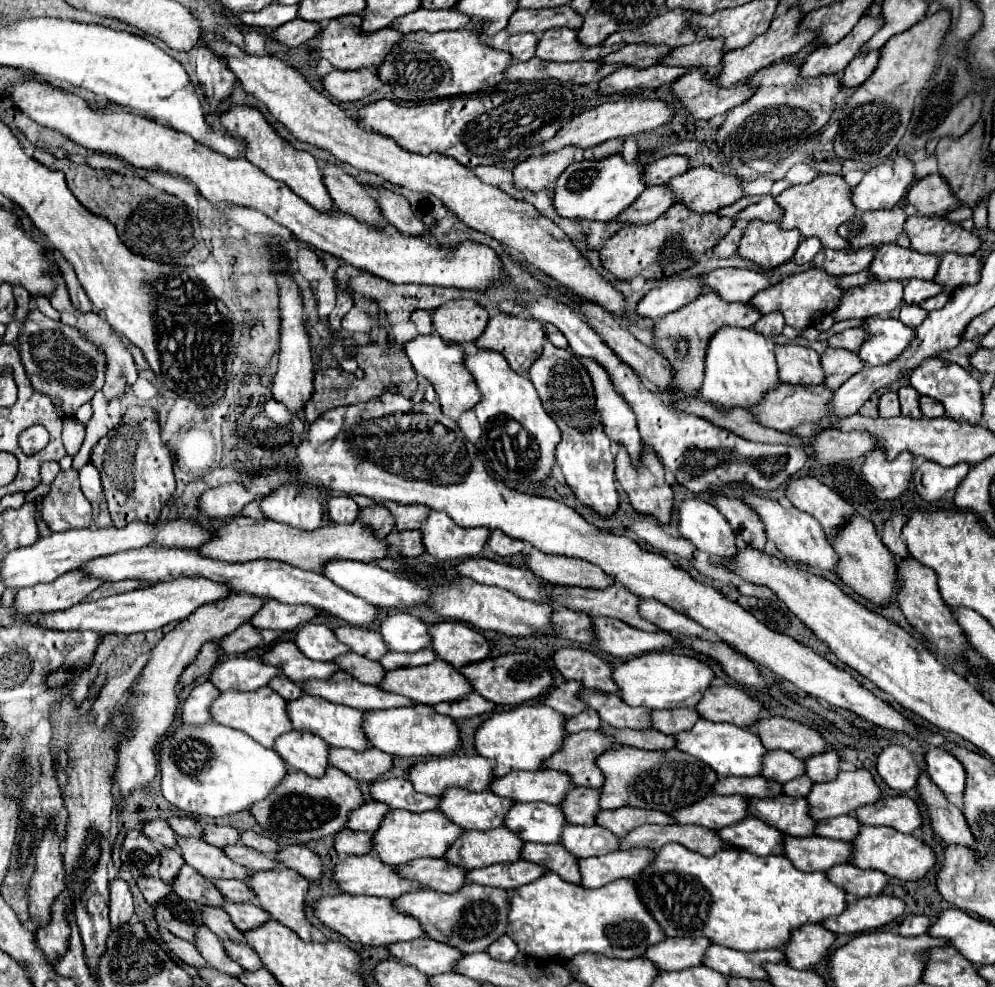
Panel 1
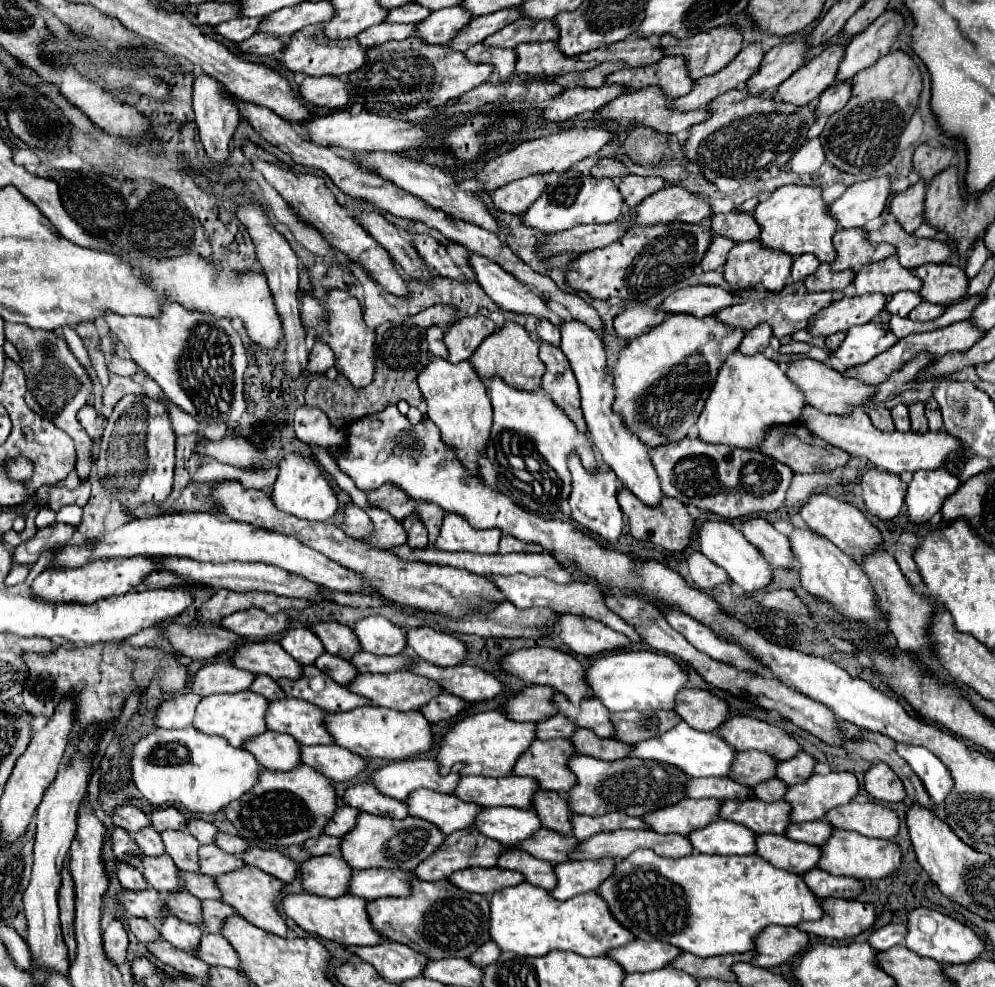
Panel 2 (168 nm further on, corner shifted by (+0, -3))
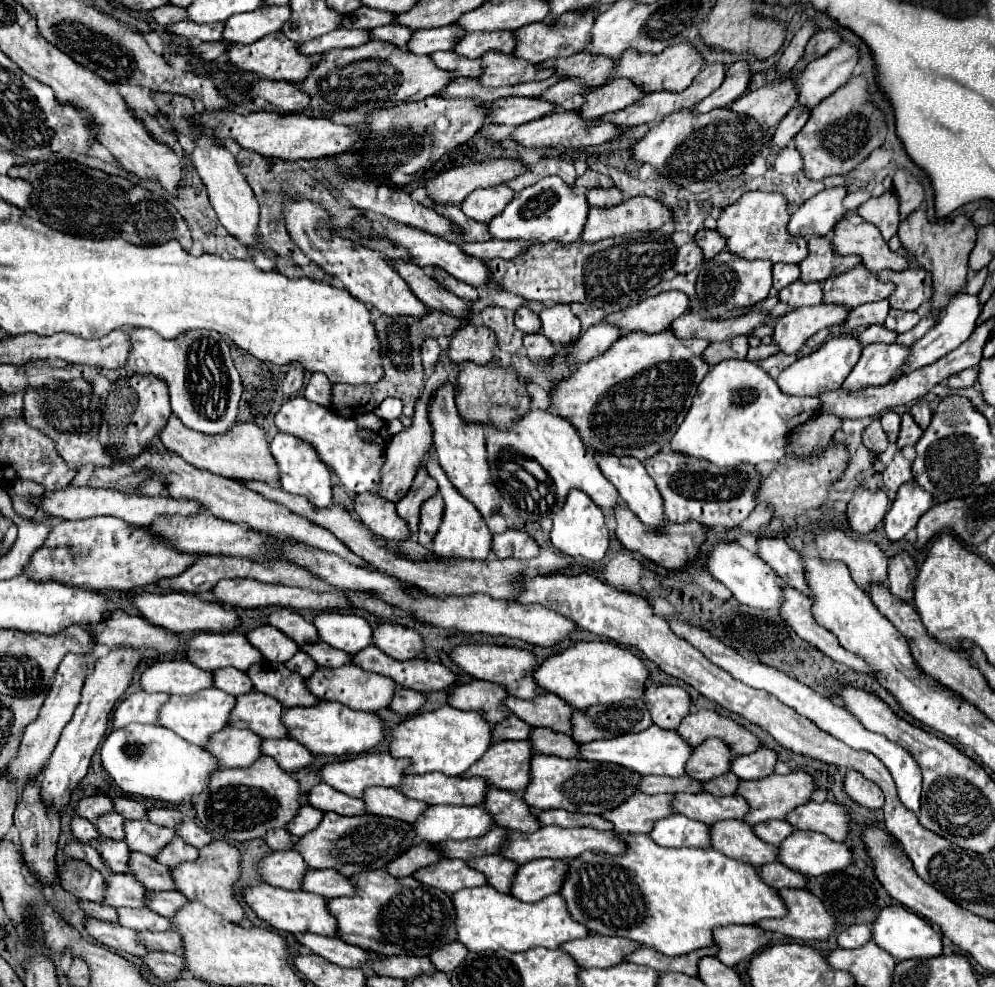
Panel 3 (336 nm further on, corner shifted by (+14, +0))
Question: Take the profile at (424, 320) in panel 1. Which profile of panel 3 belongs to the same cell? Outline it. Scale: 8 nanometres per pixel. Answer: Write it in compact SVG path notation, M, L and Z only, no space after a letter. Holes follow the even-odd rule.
M426 339L424 345L422 345L422 363L424 363L424 367L434 367L440 359L440 353L442 353L442 349L436 343L436 339Z

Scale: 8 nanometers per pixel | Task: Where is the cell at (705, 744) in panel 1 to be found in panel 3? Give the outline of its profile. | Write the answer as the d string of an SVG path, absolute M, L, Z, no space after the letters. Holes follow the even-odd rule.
M650 725L648 729L640 733L624 733L614 739L598 739L598 741L580 743L578 751L580 751L580 757L586 761L622 765L626 769L632 769L638 775L680 777L684 775L684 767L692 753L692 747L676 731L666 731L666 729L660 729L658 725Z

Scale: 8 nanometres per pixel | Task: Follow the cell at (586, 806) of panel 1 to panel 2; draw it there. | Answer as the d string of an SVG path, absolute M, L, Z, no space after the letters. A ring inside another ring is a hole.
M536 792L536 802L534 810L540 814L542 826L562 832L562 834L572 834L572 810L568 806L568 800L558 794L558 792Z

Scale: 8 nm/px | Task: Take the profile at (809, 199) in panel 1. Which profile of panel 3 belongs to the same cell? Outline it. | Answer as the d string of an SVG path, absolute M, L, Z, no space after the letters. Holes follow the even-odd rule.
M750 191L744 193L736 203L722 209L716 231L726 241L726 251L744 259L768 259L772 263L800 263L806 257L806 241L792 237L786 231L790 213L786 211L786 199L780 193Z

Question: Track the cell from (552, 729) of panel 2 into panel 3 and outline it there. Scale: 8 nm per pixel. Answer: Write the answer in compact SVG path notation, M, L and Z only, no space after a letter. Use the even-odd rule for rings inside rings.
M506 717L504 721L492 725L492 737L494 741L522 741L530 735L532 727L526 725L524 721L520 721L518 717Z

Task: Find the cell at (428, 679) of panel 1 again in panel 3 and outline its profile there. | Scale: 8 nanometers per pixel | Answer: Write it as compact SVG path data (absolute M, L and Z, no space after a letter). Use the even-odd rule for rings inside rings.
M342 665L338 669L318 667L304 681L306 681L306 689L310 689L310 693L314 693L320 701L322 699L338 701L356 711L378 711L378 709L388 707L392 701L392 695L394 695L394 687L396 687L396 683L390 681L390 677L382 677L378 673L368 673L364 669L358 669L356 665Z

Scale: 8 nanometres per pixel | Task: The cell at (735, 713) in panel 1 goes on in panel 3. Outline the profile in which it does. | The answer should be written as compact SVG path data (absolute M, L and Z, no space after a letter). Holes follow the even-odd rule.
M646 685L646 707L652 715L654 725L662 729L676 729L690 713L690 695L682 687L668 687L668 685Z

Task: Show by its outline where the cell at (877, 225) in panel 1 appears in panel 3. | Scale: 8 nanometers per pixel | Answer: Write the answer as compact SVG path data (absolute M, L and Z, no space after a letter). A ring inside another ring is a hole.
M810 237L808 239L808 255L798 263L800 281L804 283L822 283L834 275L834 261L840 255L834 253L830 239L826 237Z

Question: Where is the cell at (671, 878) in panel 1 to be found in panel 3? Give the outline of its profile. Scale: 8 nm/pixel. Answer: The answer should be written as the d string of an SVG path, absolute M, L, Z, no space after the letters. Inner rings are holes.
M620 833L618 835L620 841L626 845L626 853L624 855L606 855L606 853L582 853L582 857L574 857L568 861L568 873L564 877L564 883L562 883L562 889L560 889L560 895L562 899L566 901L566 907L568 907L568 913L570 917L574 917L574 921L580 921L582 925L586 925L586 929L590 929L590 933L596 933L596 935L618 935L618 937L626 937L626 939L632 939L644 947L652 947L652 949L658 949L660 953L664 955L686 955L694 949L700 949L700 947L708 947L708 945L714 945L712 941L712 929L718 927L718 925L730 925L730 923L738 923L738 925L752 925L752 923L758 923L762 919L770 919L770 917L784 917L786 915L786 905L782 905L782 899L778 897L776 889L768 887L756 873L756 869L748 863L742 863L742 861L736 861L736 859L730 859L730 857L724 857L722 853L718 853L716 849L690 849L690 847L680 847L680 849L670 849L670 847L660 847L656 845L648 835L630 835L630 833Z

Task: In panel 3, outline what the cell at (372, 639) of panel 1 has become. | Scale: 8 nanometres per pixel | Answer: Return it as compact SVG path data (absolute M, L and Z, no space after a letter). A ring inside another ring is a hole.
M274 609L274 611L270 611L266 615L266 623L276 627L278 631L286 633L292 641L296 641L296 645L318 641L316 627L292 609Z

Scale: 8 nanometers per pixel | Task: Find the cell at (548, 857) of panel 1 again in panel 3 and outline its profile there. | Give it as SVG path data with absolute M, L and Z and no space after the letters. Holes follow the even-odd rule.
M484 855L484 857L474 857L468 861L470 867L480 871L486 877L486 885L494 887L500 893L508 893L512 885L514 871L518 869L518 863L506 861L502 855Z

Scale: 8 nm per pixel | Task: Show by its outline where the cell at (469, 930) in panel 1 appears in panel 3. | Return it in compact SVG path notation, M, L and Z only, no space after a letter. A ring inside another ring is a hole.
M386 871L358 873L358 877L350 877L350 881L356 887L356 893L352 897L328 899L328 905L326 905L330 915L338 923L336 935L344 943L358 945L358 947L362 947L366 951L374 951L378 955L416 955L416 957L424 957L424 955L430 955L430 951L456 941L454 905L452 905L450 895L442 893L440 889L422 885L414 877L396 879L396 877L388 875Z

